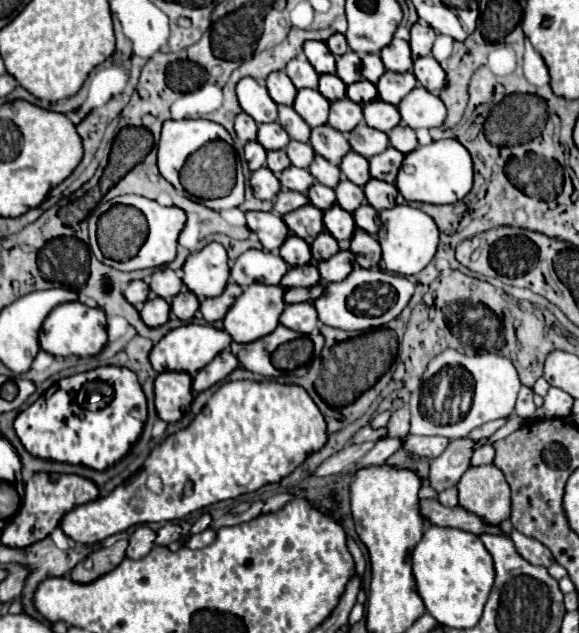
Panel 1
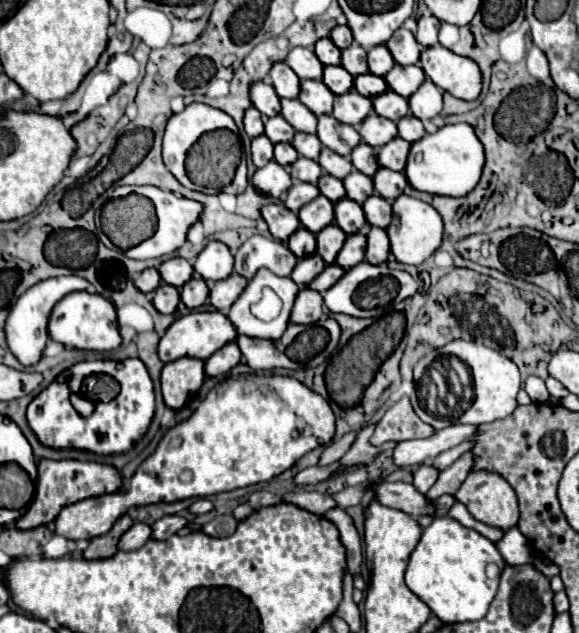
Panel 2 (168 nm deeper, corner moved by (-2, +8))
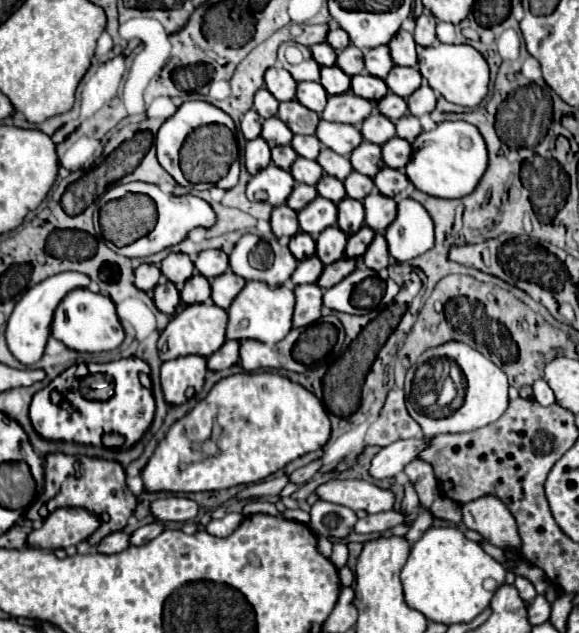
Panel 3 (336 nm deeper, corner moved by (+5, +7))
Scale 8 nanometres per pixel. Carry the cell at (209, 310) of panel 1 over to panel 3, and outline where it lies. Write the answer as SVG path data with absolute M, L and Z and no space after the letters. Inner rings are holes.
M227 269L223 275L211 279L211 299L213 299L213 303L221 309L229 309L229 305L233 303L237 293L243 289L243 285L245 285L245 279Z

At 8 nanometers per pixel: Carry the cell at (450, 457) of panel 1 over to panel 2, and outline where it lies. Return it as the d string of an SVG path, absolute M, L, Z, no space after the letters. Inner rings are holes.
M422 464L422 466L414 472L414 486L418 488L418 492L426 494L426 492L434 486L434 482L438 480L438 476L440 476L440 470L438 470L438 468L434 468L432 464L430 464L430 466L428 466L428 464Z

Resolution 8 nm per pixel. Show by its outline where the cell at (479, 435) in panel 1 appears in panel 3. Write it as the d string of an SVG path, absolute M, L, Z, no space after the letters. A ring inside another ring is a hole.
M413 437L413 439L405 439L405 441L395 441L395 443L383 447L371 459L369 475L375 479L395 477L397 473L401 473L405 469L407 463L411 463L415 459L415 453L419 453L419 449L423 449L423 441L427 441L427 439Z

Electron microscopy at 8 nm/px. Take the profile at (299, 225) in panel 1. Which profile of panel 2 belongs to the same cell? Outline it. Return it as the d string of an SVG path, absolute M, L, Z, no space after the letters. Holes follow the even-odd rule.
M320 194L310 204L304 204L300 208L298 218L304 228L308 228L312 234L318 234L322 228L326 228L334 220L334 204Z

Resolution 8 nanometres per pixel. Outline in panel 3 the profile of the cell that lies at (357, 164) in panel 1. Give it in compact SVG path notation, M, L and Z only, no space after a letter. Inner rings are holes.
M363 141L353 153L351 153L351 165L355 171L367 175L367 177L375 177L375 173L385 165L383 157L381 157L381 147L369 141Z

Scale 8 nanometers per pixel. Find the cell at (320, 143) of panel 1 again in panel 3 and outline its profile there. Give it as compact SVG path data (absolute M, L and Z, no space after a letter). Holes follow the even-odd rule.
M323 121L317 127L317 137L323 145L333 149L339 155L351 155L351 151L363 143L363 135L353 125L339 125L331 121Z

